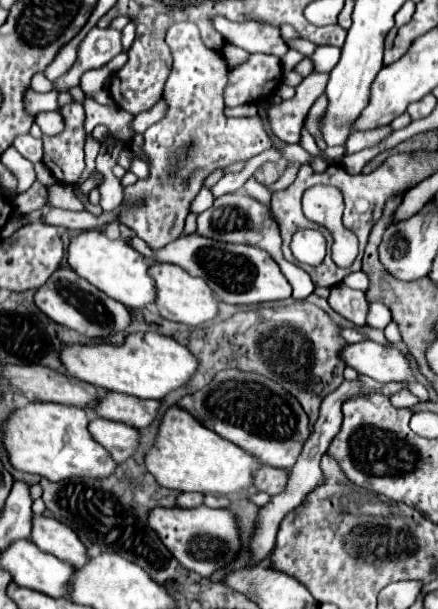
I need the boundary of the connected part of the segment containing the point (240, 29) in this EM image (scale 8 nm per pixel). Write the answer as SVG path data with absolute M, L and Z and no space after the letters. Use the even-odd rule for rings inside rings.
M224 16L214 18L214 28L222 34L224 44L240 46L248 52L274 54L282 58L288 52L288 44L284 42L280 28L260 22L232 22Z

